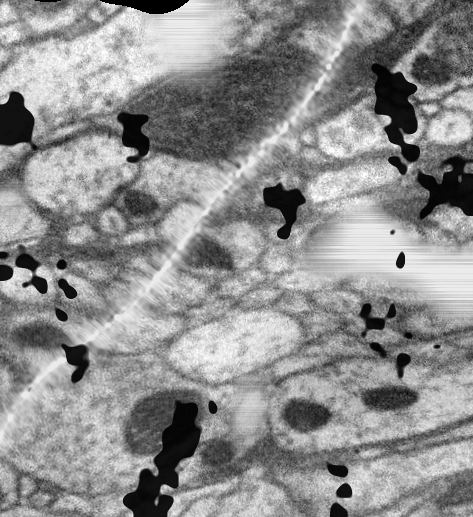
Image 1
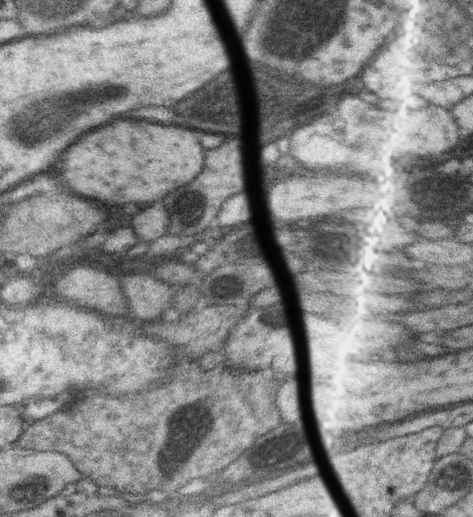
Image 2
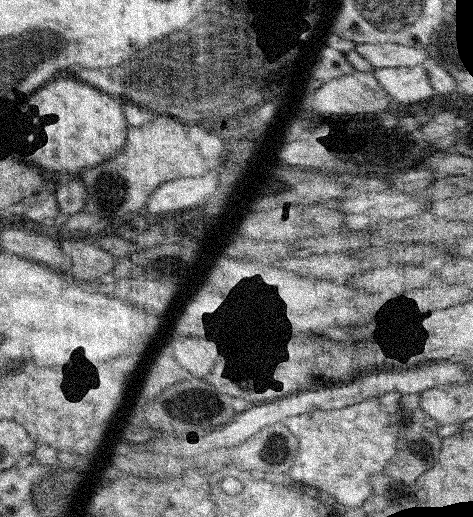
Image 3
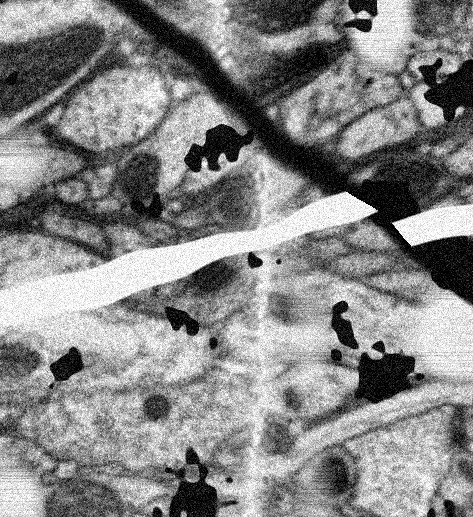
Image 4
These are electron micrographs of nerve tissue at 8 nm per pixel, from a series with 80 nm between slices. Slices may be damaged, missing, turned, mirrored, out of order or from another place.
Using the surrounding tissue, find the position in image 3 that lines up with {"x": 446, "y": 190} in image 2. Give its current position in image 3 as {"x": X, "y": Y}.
{"x": 374, "y": 145}

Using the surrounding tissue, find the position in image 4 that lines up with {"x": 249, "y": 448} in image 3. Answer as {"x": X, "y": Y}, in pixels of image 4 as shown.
{"x": 296, "y": 478}

